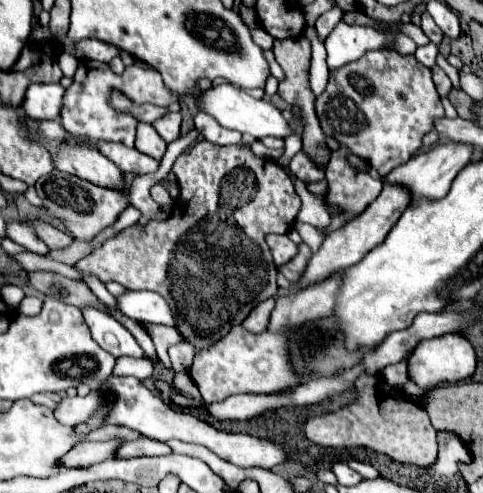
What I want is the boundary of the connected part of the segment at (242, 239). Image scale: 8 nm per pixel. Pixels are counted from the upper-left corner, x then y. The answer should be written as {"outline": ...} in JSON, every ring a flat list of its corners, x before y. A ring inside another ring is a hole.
{"outline":[[209,141,195,143,179,155,173,165,179,183,179,197,173,203,167,221,149,221,147,225,131,225,93,249,75,263,81,275,95,275,101,283,115,281,127,289,153,289,171,305,177,329,197,349,205,349,223,337,231,325,239,325,255,305,277,293,277,267,265,243,267,233,287,233,301,209,301,199,287,173,269,159,255,157,249,147,221,147],[233,183,233,193,225,197,223,185]]}

